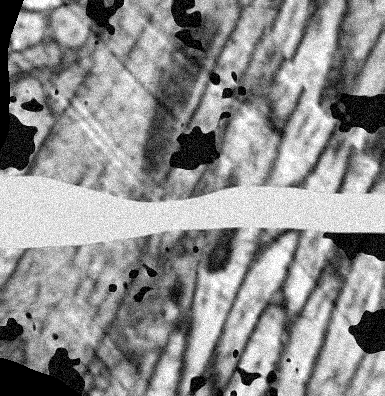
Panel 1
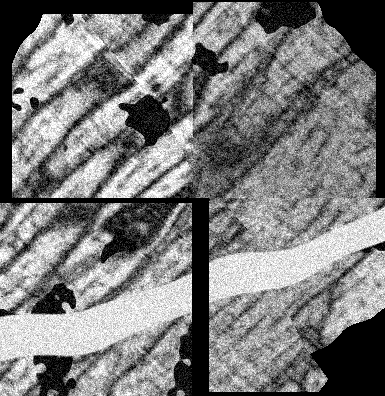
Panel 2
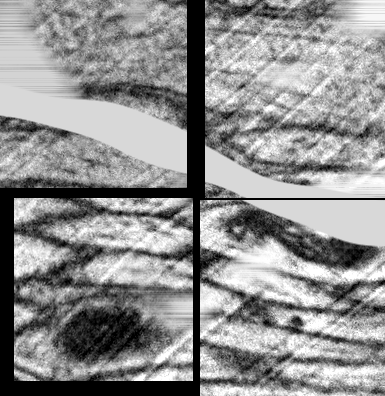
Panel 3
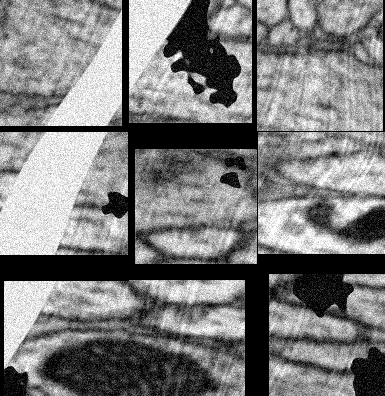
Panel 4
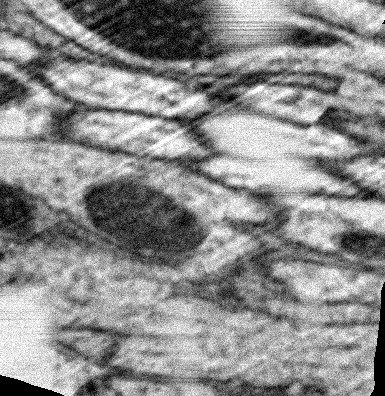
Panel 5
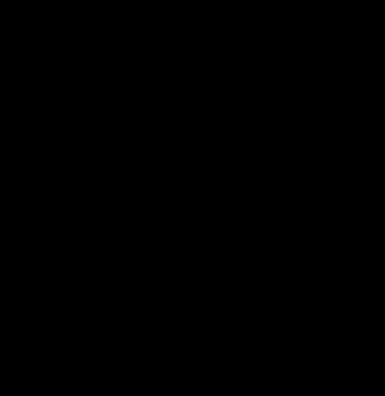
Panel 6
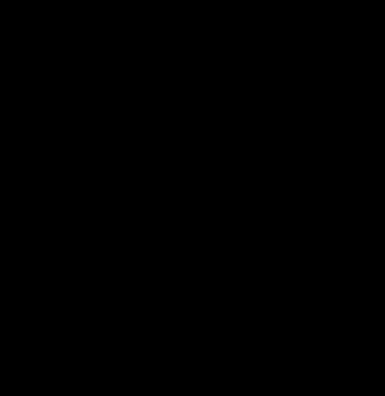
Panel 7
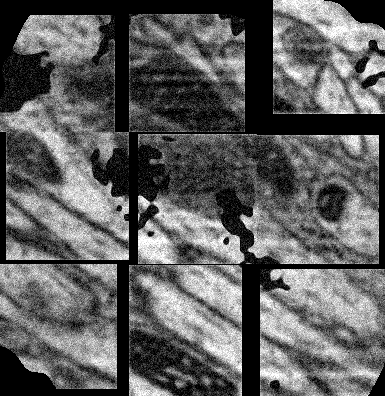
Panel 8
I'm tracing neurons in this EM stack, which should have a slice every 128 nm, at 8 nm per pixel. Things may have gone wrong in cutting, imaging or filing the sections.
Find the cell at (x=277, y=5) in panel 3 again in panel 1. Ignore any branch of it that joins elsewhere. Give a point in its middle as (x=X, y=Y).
(x=72, y=22)

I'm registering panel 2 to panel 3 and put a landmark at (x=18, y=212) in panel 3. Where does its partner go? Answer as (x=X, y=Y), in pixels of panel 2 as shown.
(x=251, y=9)

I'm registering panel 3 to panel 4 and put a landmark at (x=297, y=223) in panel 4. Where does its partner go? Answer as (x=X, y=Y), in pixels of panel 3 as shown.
(x=280, y=238)

